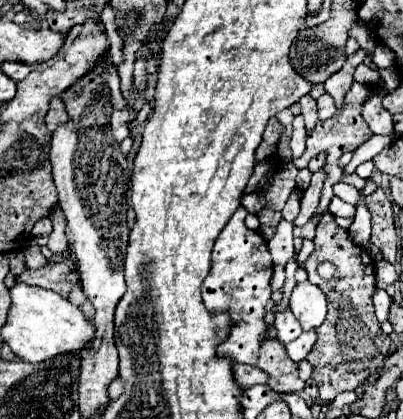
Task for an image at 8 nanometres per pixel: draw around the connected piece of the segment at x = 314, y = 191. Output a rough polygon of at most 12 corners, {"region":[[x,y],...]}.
{"region":[[324,170],[312,174],[294,224],[304,226],[316,212]]}

